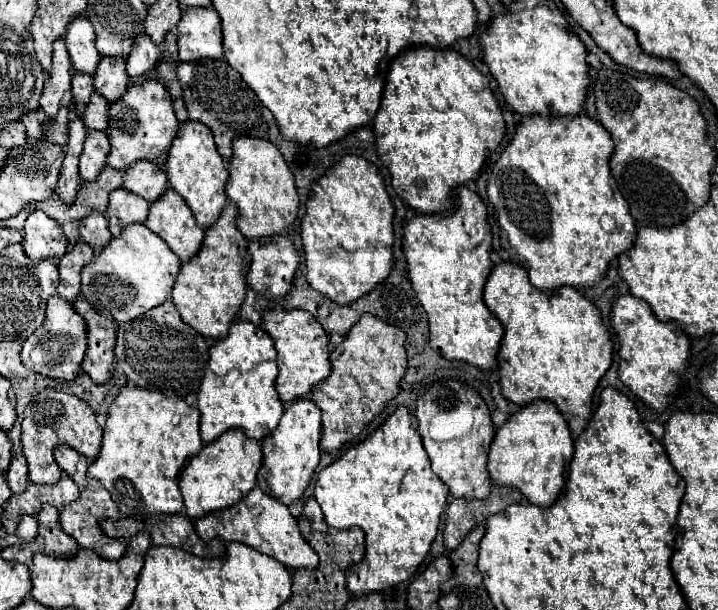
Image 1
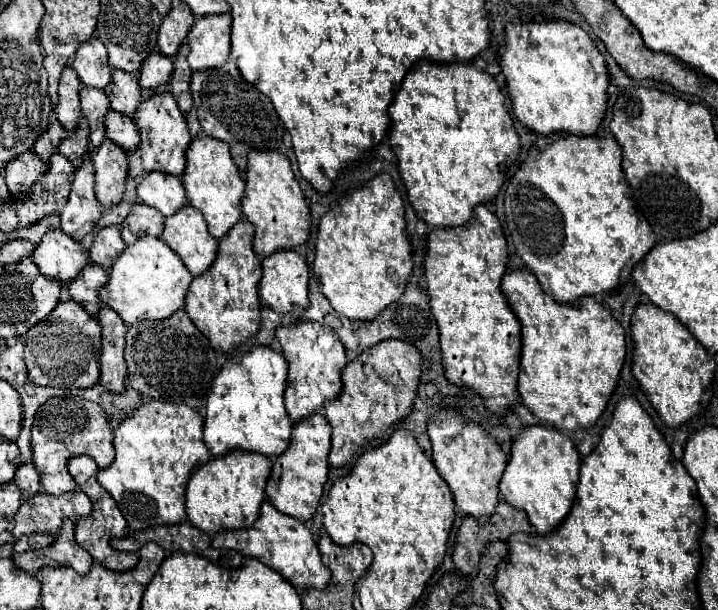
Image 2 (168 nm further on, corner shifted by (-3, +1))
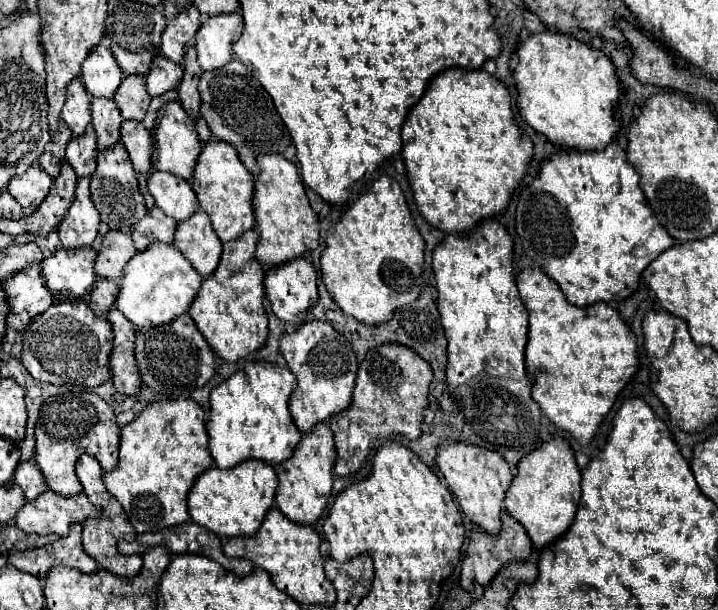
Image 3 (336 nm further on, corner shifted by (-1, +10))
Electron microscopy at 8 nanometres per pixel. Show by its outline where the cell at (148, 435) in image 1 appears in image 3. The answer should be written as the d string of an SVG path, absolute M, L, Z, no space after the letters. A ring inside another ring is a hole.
M161 400L149 404L131 424L121 428L121 450L119 450L119 466L113 472L107 472L103 476L103 482L111 496L119 500L123 506L129 522L133 528L143 532L163 530L171 526L179 526L189 520L187 512L187 494L197 480L199 474L209 470L213 466L213 458L209 454L207 444L207 428L205 428L205 412L203 408L193 400Z

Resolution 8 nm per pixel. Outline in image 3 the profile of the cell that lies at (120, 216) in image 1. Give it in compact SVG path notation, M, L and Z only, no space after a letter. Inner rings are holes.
M161 208L149 210L149 214L135 226L133 230L133 242L137 250L147 250L153 242L165 242L173 244L173 234L177 230L177 222L169 218Z

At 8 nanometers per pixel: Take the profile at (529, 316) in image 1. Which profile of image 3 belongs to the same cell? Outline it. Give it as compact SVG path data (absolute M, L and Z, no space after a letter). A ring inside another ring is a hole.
M523 270L517 276L517 288L525 308L529 310L529 342L525 348L525 364L527 372L535 378L531 388L533 400L557 428L569 432L581 446L585 446L597 434L597 428L613 408L619 392L639 370L637 338L615 308L605 302L597 302L587 308L569 304L559 286L541 270Z

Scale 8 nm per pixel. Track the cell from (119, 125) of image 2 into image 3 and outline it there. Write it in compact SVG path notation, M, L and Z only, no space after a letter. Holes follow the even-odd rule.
M125 120L121 126L121 142L125 144L131 164L139 174L151 176L153 166L151 166L151 154L155 152L155 140L153 134L141 124L141 122L131 122Z

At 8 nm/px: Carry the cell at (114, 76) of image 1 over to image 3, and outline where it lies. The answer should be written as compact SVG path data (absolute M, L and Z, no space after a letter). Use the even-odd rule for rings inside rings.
M127 76L115 94L115 102L125 120L143 122L151 102L151 96L145 90L145 76Z

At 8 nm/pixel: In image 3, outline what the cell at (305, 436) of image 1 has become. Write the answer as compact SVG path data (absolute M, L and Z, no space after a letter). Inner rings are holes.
M321 422L315 426L315 430L311 434L303 436L303 440L295 448L293 456L275 468L277 478L279 478L275 504L291 522L315 526L317 520L321 518L321 514L329 502L329 496L333 492L335 454L337 454L337 450L333 444L333 432L329 430L327 422Z

